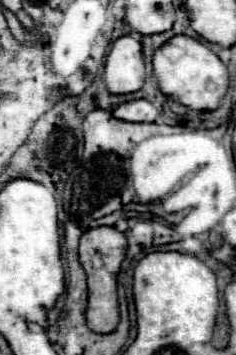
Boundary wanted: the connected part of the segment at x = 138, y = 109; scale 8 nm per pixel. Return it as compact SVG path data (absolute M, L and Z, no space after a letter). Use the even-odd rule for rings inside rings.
M148 100L124 102L112 110L112 114L124 122L156 122L158 110Z

